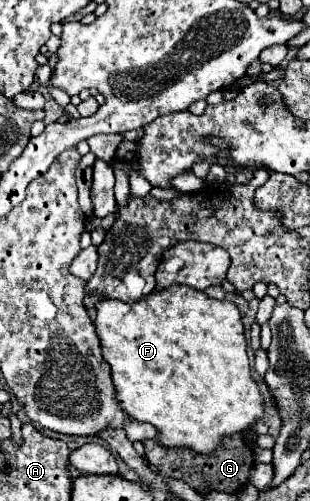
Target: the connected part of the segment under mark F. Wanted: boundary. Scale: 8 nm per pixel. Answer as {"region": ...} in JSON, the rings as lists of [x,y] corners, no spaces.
{"region":[[[174,286],[156,290],[134,304],[102,300],[96,304],[96,312],[94,326],[100,336],[102,356],[112,368],[116,398],[132,420],[150,422],[158,430],[158,444],[188,446],[200,454],[212,454],[226,436],[246,432],[262,420],[264,396],[252,378],[244,324],[234,302],[214,300],[194,288]]]}

